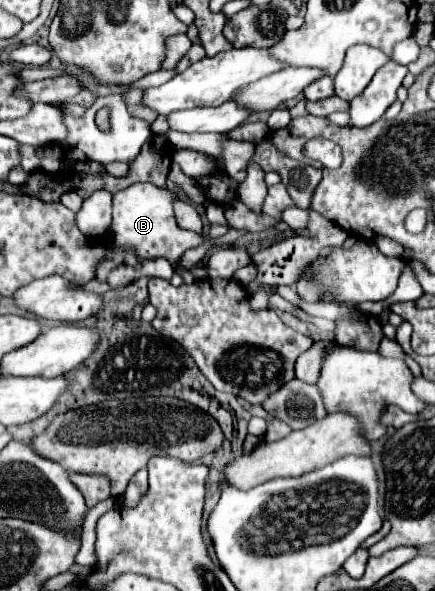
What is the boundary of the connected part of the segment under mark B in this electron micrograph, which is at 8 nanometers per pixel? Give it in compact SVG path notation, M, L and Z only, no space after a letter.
M134 183L128 189L116 193L113 197L114 217L111 224L109 243L130 245L142 257L166 257L170 263L178 263L186 249L202 243L202 235L194 231L184 231L174 219L174 201L180 195L174 189L162 189L152 183Z

